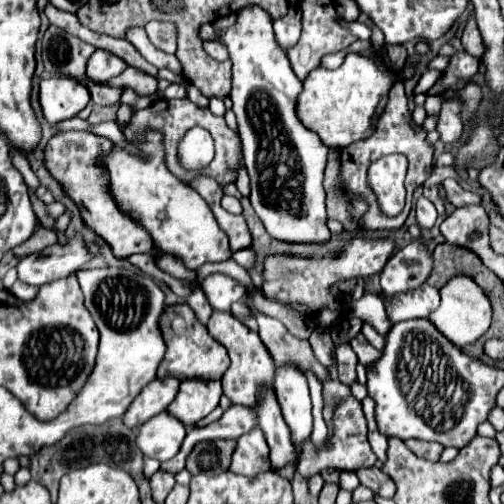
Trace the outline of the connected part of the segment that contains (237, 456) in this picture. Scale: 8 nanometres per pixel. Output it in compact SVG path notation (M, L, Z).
M252 429L250 433L238 437L232 463L228 467L236 475L254 477L270 471L270 447L262 435L262 429Z

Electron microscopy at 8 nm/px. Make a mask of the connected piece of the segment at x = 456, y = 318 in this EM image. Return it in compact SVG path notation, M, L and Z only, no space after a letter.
M464 275L454 277L440 289L440 295L442 295L442 303L436 311L428 315L428 319L430 323L434 323L434 327L438 327L438 331L442 331L442 335L446 335L446 339L456 343L456 347L474 343L488 331L490 319L492 319L492 307L488 297L472 279Z

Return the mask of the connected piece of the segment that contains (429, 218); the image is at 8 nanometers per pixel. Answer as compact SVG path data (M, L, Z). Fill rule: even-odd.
M424 195L416 201L416 219L422 227L432 227L436 221L436 209Z

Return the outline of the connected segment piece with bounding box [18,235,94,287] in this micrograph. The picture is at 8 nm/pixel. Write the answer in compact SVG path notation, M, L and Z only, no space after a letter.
M74 235L68 239L66 245L60 245L56 241L42 253L32 253L24 257L18 263L18 279L28 285L42 287L54 279L76 273L92 257L94 255L88 251L82 235Z

